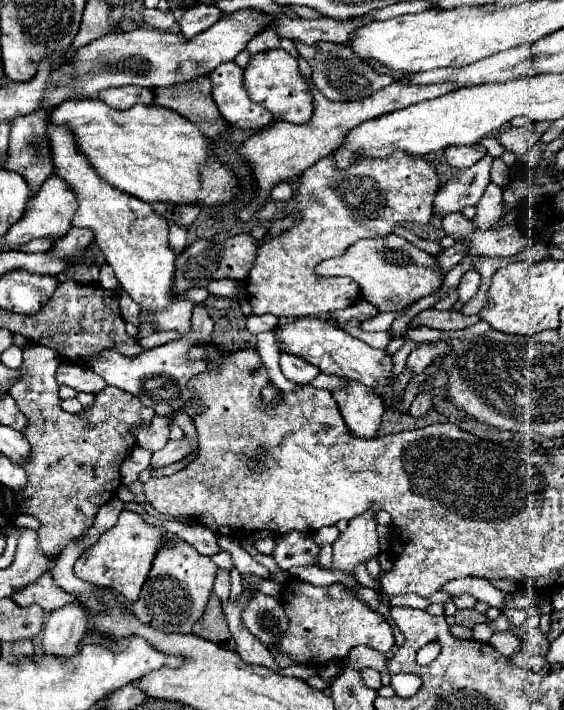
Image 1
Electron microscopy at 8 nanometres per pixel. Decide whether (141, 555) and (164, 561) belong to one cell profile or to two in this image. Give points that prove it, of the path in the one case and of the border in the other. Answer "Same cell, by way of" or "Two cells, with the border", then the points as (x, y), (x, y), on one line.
Two cells, with the border (148, 576), (148, 573), (152, 568), (152, 561), (156, 556), (157, 550), (161, 547), (163, 540), (167, 537)

